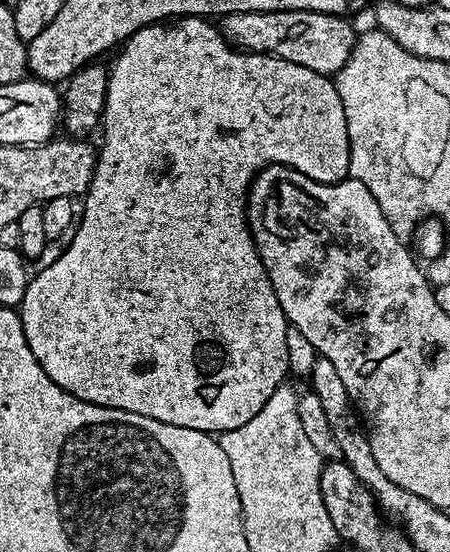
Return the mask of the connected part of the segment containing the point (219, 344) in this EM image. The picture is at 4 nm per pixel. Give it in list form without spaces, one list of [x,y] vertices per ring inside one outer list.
[[[203,17],[181,18],[173,21],[171,24],[144,26],[138,32],[134,32],[132,37],[123,43],[119,53],[115,55],[115,57],[117,56],[116,63],[110,66],[107,102],[104,106],[102,117],[104,147],[102,145],[99,147],[96,171],[92,177],[92,183],[90,184],[88,193],[83,195],[82,198],[82,213],[78,218],[76,235],[74,236],[74,240],[71,240],[70,246],[65,248],[65,251],[62,252],[58,260],[54,261],[54,264],[50,264],[49,267],[42,268],[41,270],[36,270],[29,277],[28,287],[24,293],[24,298],[20,301],[18,313],[22,320],[22,328],[26,332],[26,340],[30,344],[30,352],[34,352],[34,356],[36,357],[35,362],[42,364],[46,376],[50,376],[50,380],[54,380],[54,384],[58,384],[58,388],[70,392],[78,400],[89,402],[90,404],[98,404],[106,408],[118,408],[122,412],[138,412],[138,416],[150,416],[154,420],[162,420],[166,424],[178,424],[182,428],[194,428],[195,430],[205,432],[223,432],[225,430],[233,430],[234,428],[242,428],[242,424],[246,424],[246,420],[254,420],[254,416],[258,416],[258,412],[262,412],[262,404],[266,404],[266,400],[270,400],[270,396],[274,396],[277,388],[285,385],[287,378],[284,377],[288,374],[288,333],[290,333],[288,317],[280,312],[278,296],[276,295],[276,291],[272,289],[266,268],[258,256],[256,241],[252,238],[252,233],[248,231],[246,199],[248,197],[249,185],[257,173],[266,166],[287,164],[294,168],[299,165],[298,160],[303,154],[308,158],[326,155],[328,152],[328,110],[324,106],[339,107],[340,97],[336,91],[336,83],[329,75],[319,74],[310,68],[302,68],[302,64],[290,64],[290,60],[274,58],[270,54],[254,54],[245,52],[239,48],[233,48],[224,39],[219,29],[213,23],[211,26],[208,22],[211,21],[205,20]]]

